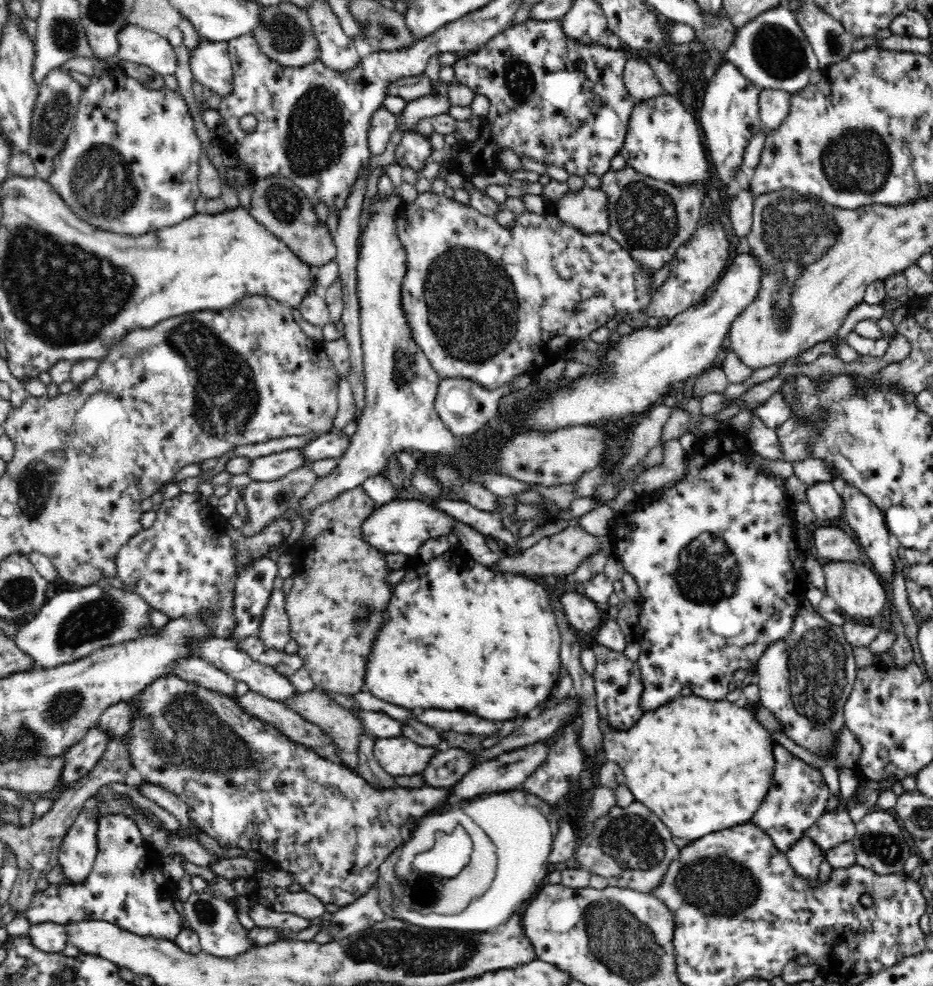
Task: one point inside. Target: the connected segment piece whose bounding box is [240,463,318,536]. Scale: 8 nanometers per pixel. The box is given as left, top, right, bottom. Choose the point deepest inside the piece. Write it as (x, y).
(266, 501)

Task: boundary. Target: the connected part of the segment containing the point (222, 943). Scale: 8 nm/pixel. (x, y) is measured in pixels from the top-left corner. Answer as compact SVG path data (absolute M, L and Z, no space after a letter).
M194 891L183 903L183 907L184 918L187 920L191 932L199 936L202 951L217 955L220 958L232 958L234 954L246 951L250 946L255 946L252 941L248 941L247 929L238 921L236 911L224 899L214 897L214 895L204 891Z

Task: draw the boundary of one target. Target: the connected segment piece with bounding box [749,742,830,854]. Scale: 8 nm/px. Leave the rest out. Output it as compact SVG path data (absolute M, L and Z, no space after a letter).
M780 743L774 745L775 771L766 799L756 810L756 816L750 823L760 827L772 839L772 845L778 851L787 854L790 847L799 841L806 831L816 824L816 820L828 812L826 806L830 790L824 776L818 769L807 765Z

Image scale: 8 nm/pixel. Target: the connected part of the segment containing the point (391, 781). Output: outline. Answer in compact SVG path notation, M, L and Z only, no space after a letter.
M370 733L361 736L358 747L357 772L378 792L400 788L399 784L396 784L395 777L388 774L375 760L373 752L377 739Z

